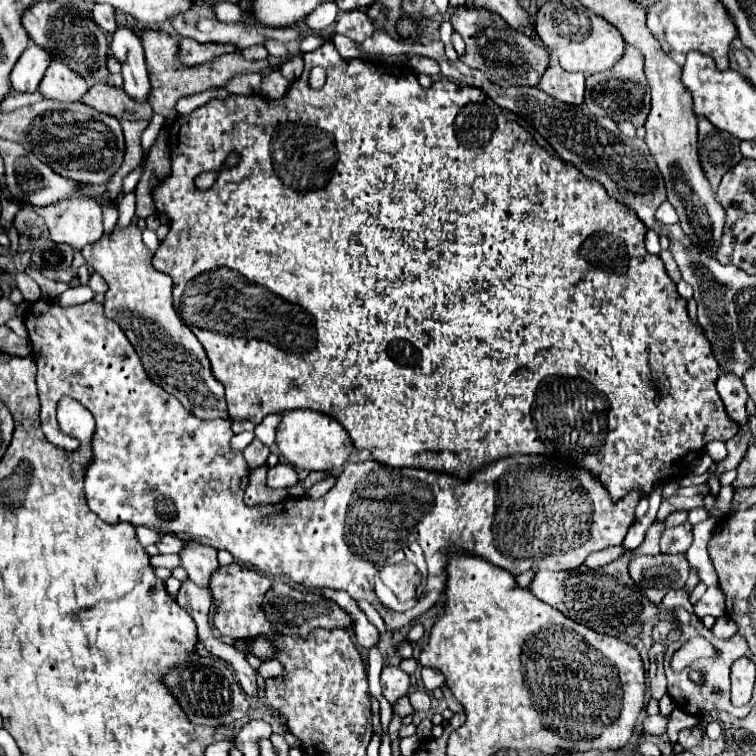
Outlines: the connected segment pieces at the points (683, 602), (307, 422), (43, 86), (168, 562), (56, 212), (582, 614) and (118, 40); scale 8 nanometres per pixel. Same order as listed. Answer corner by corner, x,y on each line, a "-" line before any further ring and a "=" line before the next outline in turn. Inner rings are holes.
684,589
668,591
668,593
664,595
664,599
662,599
662,603
660,603
660,605
662,605
662,607
666,607
666,609
672,609
672,607
684,607
684,609
688,609
688,611
692,613
692,605
690,605
688,595
686,595
686,591
684,591
=
294,409
286,411
282,415
280,425
276,427
276,445
280,455
294,465
296,469
306,471
330,471
338,475
346,463
346,459
352,453
352,443
348,439
348,433
340,423
336,423
332,417
312,411
312,409
=
52,61
42,77
38,91
46,99
72,103
72,101
82,99
82,95
88,91
88,83
78,73
74,73
70,67
66,67
64,63
=
159,554
150,557
150,564
153,567
166,567
172,570
180,566
180,557
178,554
=
76,193
70,199
48,207
36,207
40,217
50,229
54,243
68,243
76,251
94,243
104,233
102,229
102,205
86,193
=
654,523
644,538
644,543
622,555
618,561
604,565
596,571
588,569
586,565
580,565
572,571
536,571
530,591
544,603
556,607
566,617
572,617
572,621
578,621
580,625
586,625
598,633
608,633
614,637
636,637
642,631
642,625
650,621
654,615
658,615
658,607
648,601
648,597
634,585
632,577
628,575
628,565
632,557
640,557
644,553
658,553
658,543
662,535
664,523
=
118,27
112,39
112,53
122,63
126,95
138,103
146,103
152,85
146,69
144,47
132,29

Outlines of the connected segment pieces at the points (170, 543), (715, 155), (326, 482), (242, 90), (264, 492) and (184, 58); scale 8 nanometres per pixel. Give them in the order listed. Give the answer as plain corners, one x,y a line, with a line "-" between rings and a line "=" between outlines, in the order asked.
162,535
160,541
156,543
160,553
178,553
178,549
184,545
182,539
178,539
176,535
=
698,117
698,153
700,153
700,165
704,169
706,179
710,181
710,187
716,189
720,179
726,171
730,171
736,163
740,163
740,139
736,139
730,133
724,133
708,119
=
332,475
332,477
326,477
326,479
318,481
318,483
314,483
312,489
308,491
308,497
310,497
310,499
316,499
316,497
326,495
326,493
334,487
334,483
336,483
336,477
334,477
334,475
=
236,75
236,79
232,79
226,89
234,95
256,95
260,91
260,83
260,75
=
268,465
256,467
250,475
250,485
244,493
244,503
248,503
250,507
256,503
274,503
280,499
288,497
286,489
270,489
266,485
266,475
268,475
=
180,39
178,41
178,61
186,67
194,67
194,65
202,65
202,63
210,63
214,61
216,57
222,57
226,53
234,53
236,47
226,43
226,45
220,45
220,43
214,43
214,45
200,45
200,43
194,43
192,39

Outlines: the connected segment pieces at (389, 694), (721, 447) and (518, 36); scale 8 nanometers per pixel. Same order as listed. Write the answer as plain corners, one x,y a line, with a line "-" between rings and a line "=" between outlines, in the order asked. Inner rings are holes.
392,665
382,669
380,681
382,681
382,693
390,705
394,705
402,695
406,695
410,687
410,677
400,667
392,667
=
720,441
710,443
710,445
708,445
708,449
706,449
706,453
708,453
716,463
720,463
722,459
726,459
726,455
728,455
726,445
724,445
724,443
720,443
=
472,7
472,9
456,11
450,17
450,21
466,43
464,55
460,55
458,59
464,61
468,67
480,69
482,73
486,73
486,77
492,83
500,87
536,87
540,83
550,63
544,45
534,43
528,35
520,31
514,31
508,23
504,23
496,13
488,9
476,11

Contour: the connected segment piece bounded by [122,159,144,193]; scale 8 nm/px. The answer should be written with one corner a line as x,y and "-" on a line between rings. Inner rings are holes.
142,159
142,163
124,179
124,193
130,193
130,191
134,191
136,189
136,185
138,185
138,181
140,181
140,177
142,177
142,171
144,171
144,159

